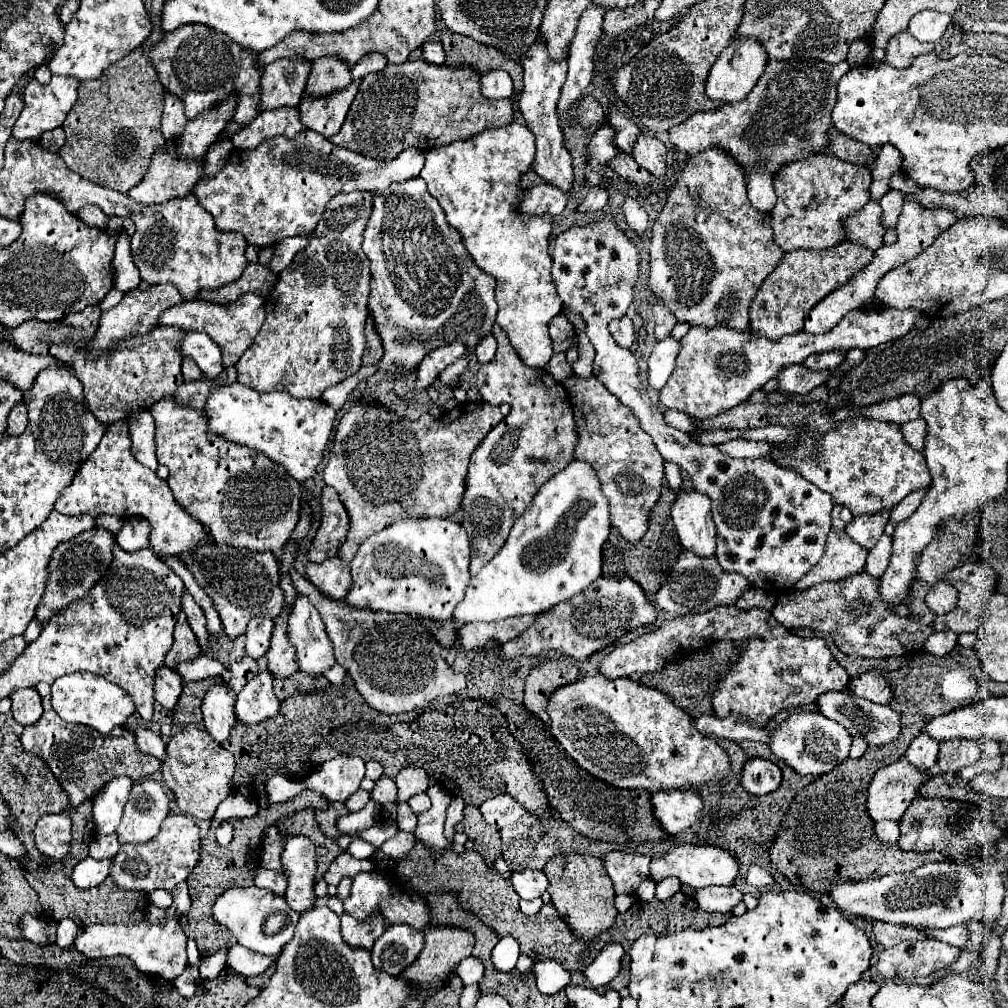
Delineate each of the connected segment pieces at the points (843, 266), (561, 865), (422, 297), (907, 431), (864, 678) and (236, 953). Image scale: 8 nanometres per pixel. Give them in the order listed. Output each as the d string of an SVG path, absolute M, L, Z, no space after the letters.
M841 242L837 248L825 250L793 250L787 252L781 264L763 280L757 296L751 302L749 310L749 328L755 336L765 336L777 340L785 334L797 334L803 330L805 316L809 310L821 302L827 294L843 286L855 272L865 268L873 258L873 250Z
M559 854L559 856L553 856L551 860L545 860L543 872L549 878L551 900L557 904L557 908L561 910L559 914L573 928L575 936L595 938L597 934L613 926L617 916L617 910L613 906L615 890L611 886L611 880L605 872L601 858L585 856L585 854Z
M417 176L403 184L393 182L389 188L373 194L373 210L365 228L363 252L371 260L369 310L385 348L385 356L379 362L381 370L401 366L411 372L429 350L441 344L459 340L467 346L475 346L483 336L491 334L497 316L497 302L493 298L495 280L475 266L459 232L447 224L443 208L429 194L423 178Z
M917 418L911 422L905 422L899 426L901 434L905 436L905 442L917 450L923 450L923 442L925 442L925 420Z
M871 670L849 680L849 690L855 696L867 698L877 704L889 704L893 700L893 688L885 678L883 670Z
M235 944L233 948L229 948L227 966L231 966L235 972L239 972L243 976L263 974L273 962L275 962L275 956L255 954L255 952L247 950L247 948L241 948L239 944Z

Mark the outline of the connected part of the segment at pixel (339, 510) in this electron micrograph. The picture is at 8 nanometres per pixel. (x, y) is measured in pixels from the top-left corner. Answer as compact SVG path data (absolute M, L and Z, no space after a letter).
M331 486L323 488L321 506L323 506L321 526L307 552L307 558L315 564L337 556L341 548L341 540L345 540L349 530L349 514L345 506L339 502L339 496Z

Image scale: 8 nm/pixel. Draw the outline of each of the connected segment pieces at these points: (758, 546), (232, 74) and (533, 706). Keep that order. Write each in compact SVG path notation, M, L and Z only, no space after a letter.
M599 214L587 226L575 226L559 234L553 242L553 280L563 298L563 312L575 310L587 322L587 336L597 350L593 376L635 412L641 428L653 438L659 454L683 468L691 476L693 488L711 498L711 512L717 524L715 556L721 568L745 576L751 588L761 588L767 594L791 590L793 584L819 562L825 550L825 540L831 530L833 500L793 468L777 466L765 458L729 458L717 446L701 446L689 434L683 434L665 422L663 412L653 406L639 380L635 356L629 350L619 348L607 330L607 324L613 318L621 318L633 300L639 260L639 248L617 228L609 214Z
M183 24L181 28L165 34L155 46L149 48L149 58L163 88L179 96L185 104L187 118L195 118L203 110L223 102L233 88L237 90L239 102L233 116L233 122L239 126L249 124L259 112L259 82L261 72L255 68L257 52L237 48L229 36L205 26L205 24Z
M547 658L541 660L539 666L531 670L525 680L525 708L537 714L545 724L549 724L549 716L545 712L549 696L569 684L579 676L579 666L569 658Z

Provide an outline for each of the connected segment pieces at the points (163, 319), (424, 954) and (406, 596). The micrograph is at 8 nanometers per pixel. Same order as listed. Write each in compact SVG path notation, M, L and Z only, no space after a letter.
M249 292L245 296L239 296L237 302L225 304L225 306L205 302L205 300L185 300L177 306L171 306L165 310L159 316L159 326L175 326L175 328L181 328L185 332L197 330L197 332L209 334L211 340L215 344L219 344L219 350L223 354L223 368L229 368L229 366L235 366L237 360L243 356L243 352L249 348L249 344L257 336L263 320L265 320L263 298L259 294Z
M429 928L425 930L425 946L417 956L417 962L413 962L401 976L417 986L419 984L427 986L427 990L433 996L439 988L445 988L449 978L455 974L457 964L465 956L471 956L473 946L475 946L475 936L465 928Z
M449 518L399 520L361 544L351 562L351 574L353 588L345 598L349 606L449 620L471 578L469 538L465 528Z

